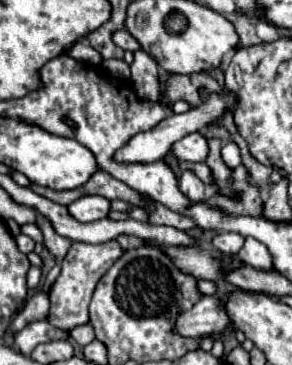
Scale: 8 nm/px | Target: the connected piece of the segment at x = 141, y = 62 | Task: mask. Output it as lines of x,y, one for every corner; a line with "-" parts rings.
143,50
133,52
133,62
131,62
131,84
139,100
147,102
159,102
161,92
159,92
159,78
157,78
157,62
149,58

